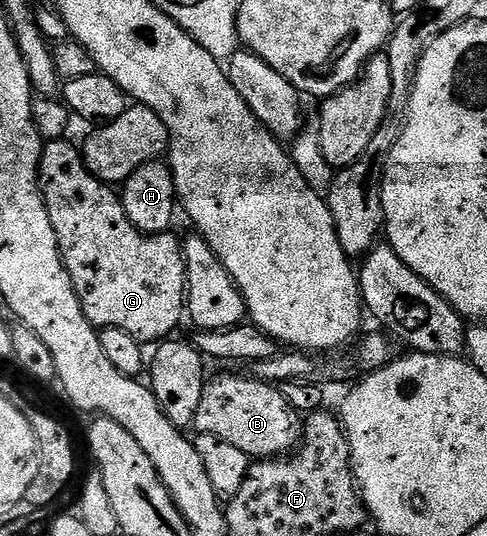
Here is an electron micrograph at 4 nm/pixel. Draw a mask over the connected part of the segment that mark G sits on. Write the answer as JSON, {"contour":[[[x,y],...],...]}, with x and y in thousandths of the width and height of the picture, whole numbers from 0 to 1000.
{"contour":[[[140,259],[121,263],[101,263],[92,269],[86,289],[82,291],[82,362],[90,368],[90,377],[99,388],[103,401],[103,416],[111,424],[111,438],[119,446],[119,461],[123,463],[123,481],[131,485],[136,506],[148,522],[152,543],[160,550],[160,558],[168,565],[168,580],[177,588],[177,595],[189,606],[195,606],[199,616],[224,614],[226,610],[242,610],[251,618],[275,625],[275,632],[290,640],[326,640],[339,632],[351,631],[353,621],[370,606],[370,597],[376,601],[382,591],[382,521],[378,519],[378,476],[374,470],[374,450],[366,440],[359,442],[359,433],[343,435],[287,435],[267,416],[267,409],[255,392],[255,379],[244,358],[238,360],[228,343],[209,340],[183,319],[172,308],[172,295],[166,280],[156,278],[140,265]]]}

